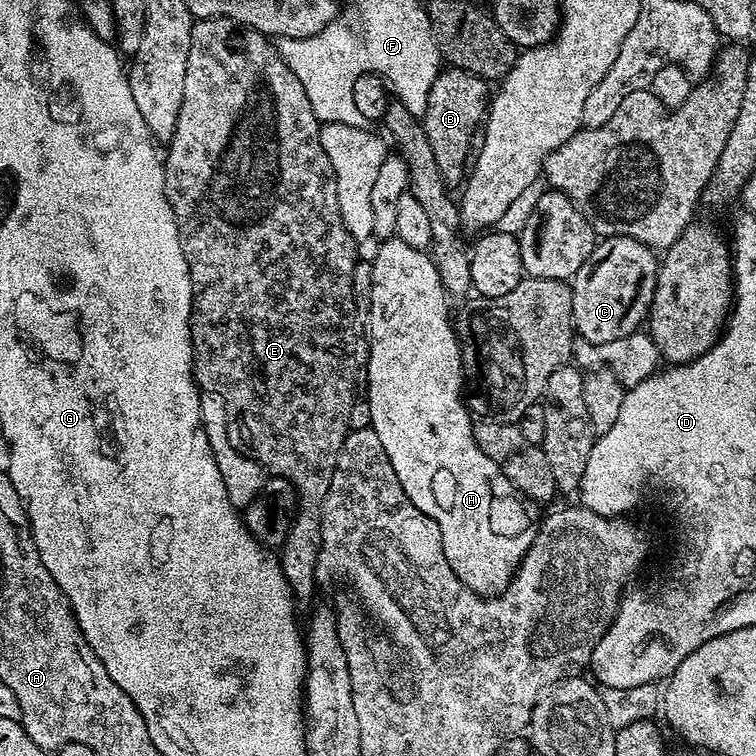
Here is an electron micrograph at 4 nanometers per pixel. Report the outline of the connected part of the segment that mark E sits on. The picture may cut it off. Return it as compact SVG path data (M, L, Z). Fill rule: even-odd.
M224 18L196 20L193 23L190 55L186 57L186 86L182 86L182 110L178 110L176 129L166 144L168 157L165 155L162 160L164 193L170 202L170 210L174 210L180 245L192 279L192 375L205 393L222 398L228 411L228 430L233 441L250 454L269 477L280 476L296 487L298 511L279 549L278 563L288 589L300 606L312 600L318 550L322 542L320 507L330 490L330 478L334 478L340 447L353 423L352 403L356 400L356 383L359 380L361 383L368 363L368 338L365 329L356 325L356 300L352 297L356 244L344 225L346 216L340 211L336 197L336 179L332 177L332 167L320 145L320 126L321 121L317 120L310 106L310 98L306 98L306 90L302 90L302 82L298 82L298 78L294 78L292 71L284 65L279 47L269 37Z

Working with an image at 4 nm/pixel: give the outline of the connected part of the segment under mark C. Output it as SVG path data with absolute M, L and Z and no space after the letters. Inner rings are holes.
M625 236L601 239L570 281L575 335L591 344L605 344L641 331L652 306L657 271L657 253L642 242Z

